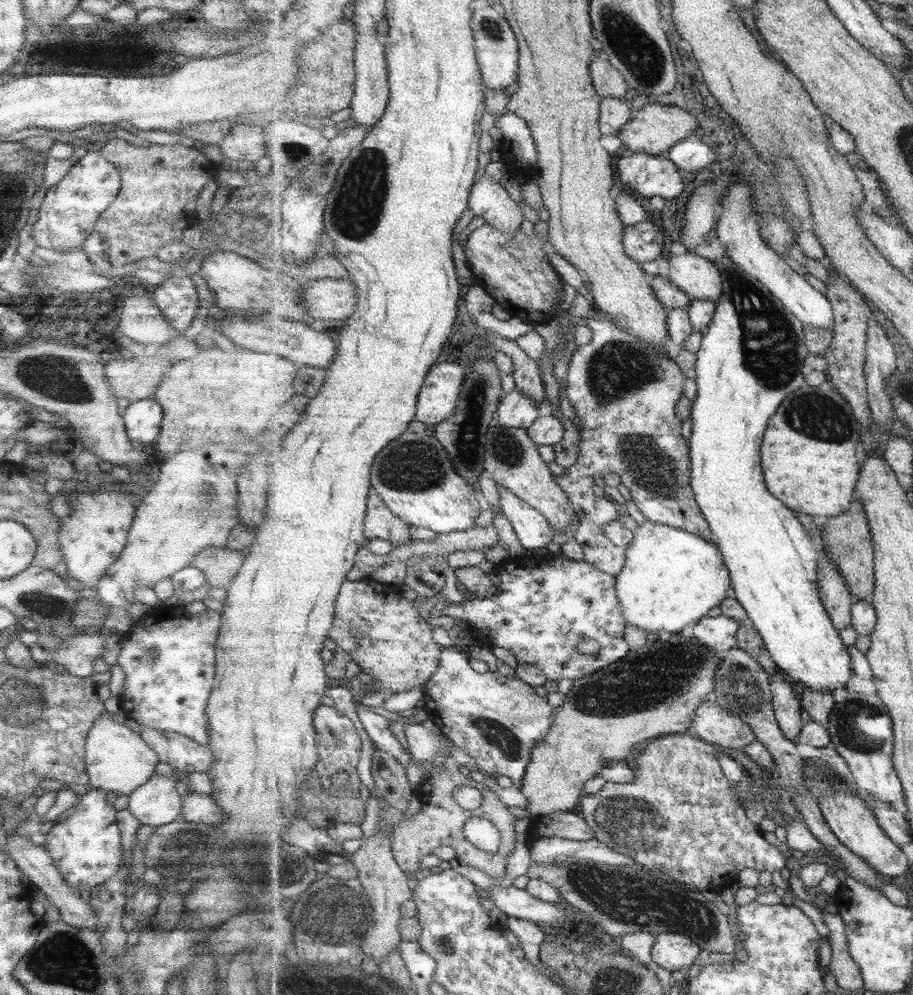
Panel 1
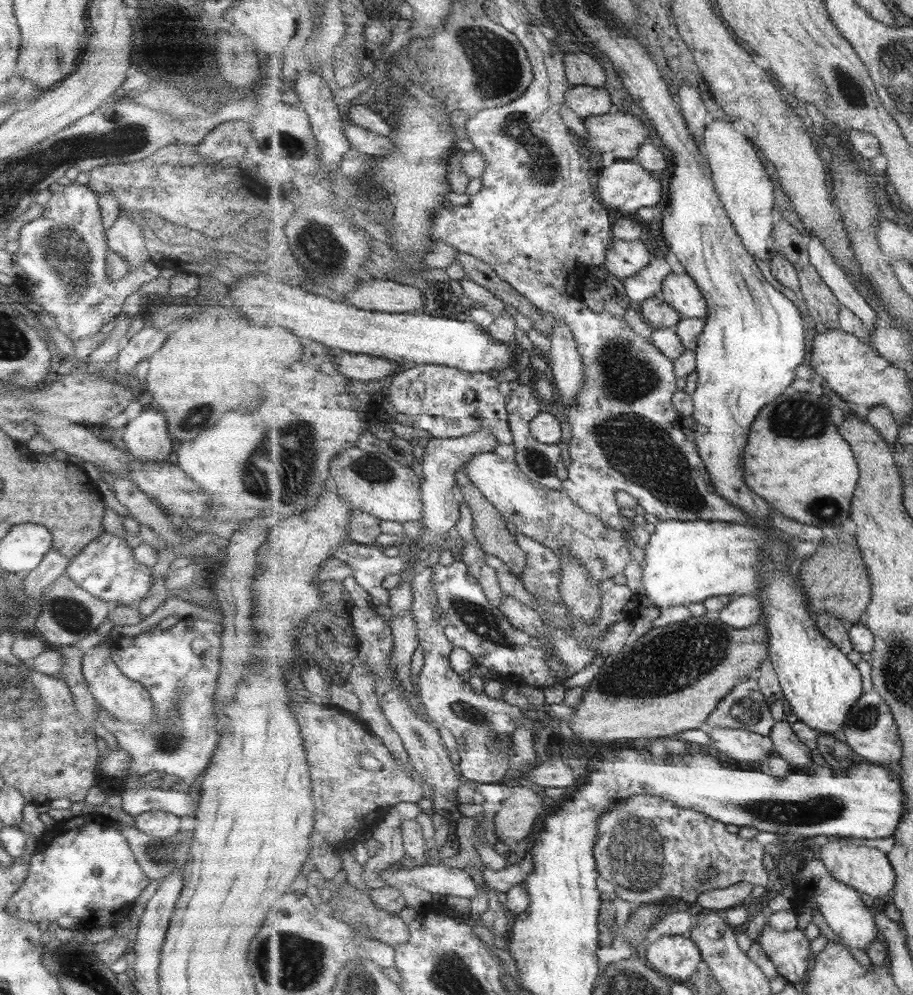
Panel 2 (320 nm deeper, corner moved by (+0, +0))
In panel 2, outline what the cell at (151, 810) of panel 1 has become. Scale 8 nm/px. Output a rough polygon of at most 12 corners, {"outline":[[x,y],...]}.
{"outline":[[155,810],[134,816],[133,826],[170,845],[179,817]]}

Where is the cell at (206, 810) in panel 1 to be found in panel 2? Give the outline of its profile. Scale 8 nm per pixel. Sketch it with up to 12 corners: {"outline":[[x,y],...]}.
{"outline":[[166,787],[123,790],[121,810],[132,817],[160,810],[193,815],[197,793]]}

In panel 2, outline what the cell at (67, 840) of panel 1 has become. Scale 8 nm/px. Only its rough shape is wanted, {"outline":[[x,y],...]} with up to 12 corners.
{"outline":[[99,812],[55,822],[7,915],[124,927],[150,880]]}

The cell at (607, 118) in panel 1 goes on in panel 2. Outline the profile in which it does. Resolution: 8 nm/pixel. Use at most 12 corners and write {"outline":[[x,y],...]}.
{"outline":[[572,85],[566,106],[583,120],[617,109],[606,88]]}

